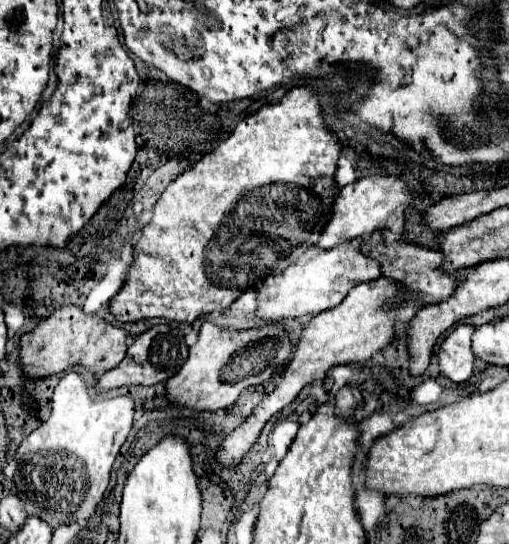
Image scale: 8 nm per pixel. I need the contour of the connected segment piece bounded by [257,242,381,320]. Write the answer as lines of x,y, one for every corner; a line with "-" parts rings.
343,242
341,246
309,254
293,266
285,268
281,274
267,278
259,292
257,316
263,320
315,316
319,312
335,308
349,294
351,286
377,280
379,276
381,264
375,258
365,256
361,248
353,248
353,242

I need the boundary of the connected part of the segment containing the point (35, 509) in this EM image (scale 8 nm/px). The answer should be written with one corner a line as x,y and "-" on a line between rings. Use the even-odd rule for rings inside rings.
79,372
65,374
55,386
51,416
45,422
41,422
13,454
13,458
19,462
13,482
17,486
19,496
25,502
27,514
43,518
51,528
55,528
59,522
71,524
87,520
95,512
97,504
101,502
107,490
111,478
111,466
131,432
133,414
135,414
135,402
131,396
113,396
113,398
91,396
83,380
83,374

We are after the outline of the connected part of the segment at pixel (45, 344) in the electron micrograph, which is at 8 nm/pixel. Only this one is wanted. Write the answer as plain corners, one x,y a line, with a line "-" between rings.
67,304
67,306
57,308
47,320
41,320
33,332
27,332
21,336
21,364
27,372
27,376
31,376
31,378
45,378
45,376
63,372
75,364
87,366
93,374
103,374
105,370
111,370
113,366
117,366
121,362
121,358
127,352
127,344
129,344
129,332
111,326
99,314
87,314
79,306

